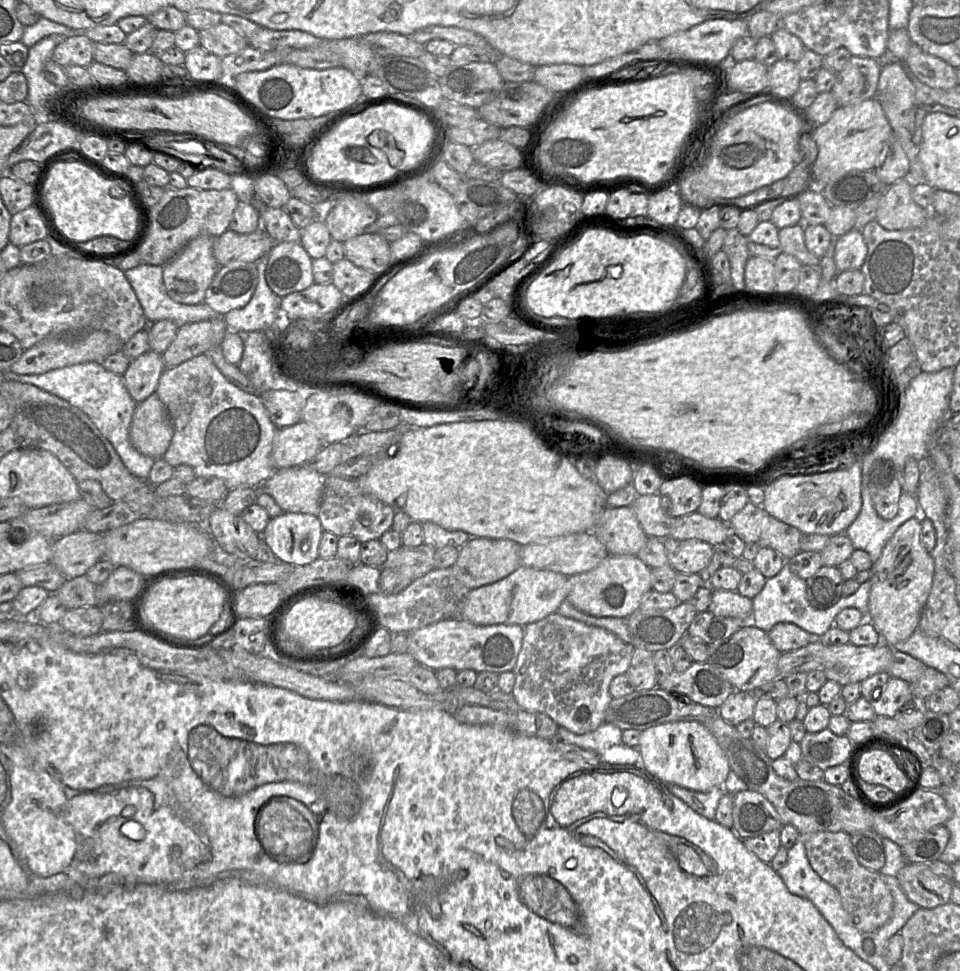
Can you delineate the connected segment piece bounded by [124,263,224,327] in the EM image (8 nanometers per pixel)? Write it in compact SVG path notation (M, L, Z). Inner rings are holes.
M141 263L124 273L149 324L160 320L170 320L178 327L182 327L185 324L224 316L219 315L204 302L186 305L172 300L163 282L163 266Z

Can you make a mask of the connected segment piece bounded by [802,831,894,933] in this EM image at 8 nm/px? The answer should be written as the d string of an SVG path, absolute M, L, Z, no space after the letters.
M819 831L802 838L811 867L839 892L844 908L860 932L875 931L891 918L894 906L892 894L880 872L870 870L857 861L850 834L845 831Z

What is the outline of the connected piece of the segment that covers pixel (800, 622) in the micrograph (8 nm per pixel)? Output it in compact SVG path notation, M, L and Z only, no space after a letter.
M786 561L781 571L774 577L767 579L763 589L752 599L752 614L747 622L767 633L778 623L793 623L812 634L814 638L824 638L835 624L836 616L845 608L857 608L867 619L870 592L871 581L865 581L851 596L843 596L828 609L815 610L807 600L806 580L796 575L789 562Z

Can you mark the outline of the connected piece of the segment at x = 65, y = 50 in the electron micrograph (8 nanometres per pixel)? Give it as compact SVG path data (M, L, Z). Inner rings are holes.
M85 35L66 38L54 49L51 60L61 67L76 65L87 68L94 61L93 42Z

